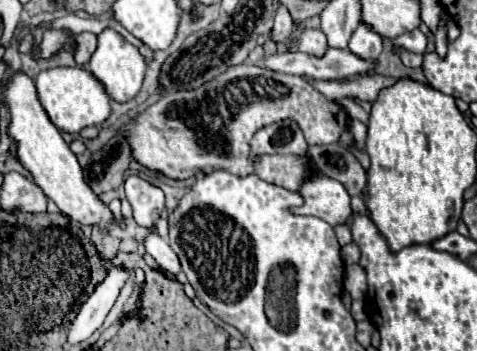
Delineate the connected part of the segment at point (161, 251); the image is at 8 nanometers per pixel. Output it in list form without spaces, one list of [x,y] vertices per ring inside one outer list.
[[[152,232],[146,240],[144,240],[146,252],[158,262],[158,268],[170,274],[178,274],[180,272],[180,260],[176,256],[176,252],[170,248],[170,244],[166,240],[162,240],[156,232]]]

